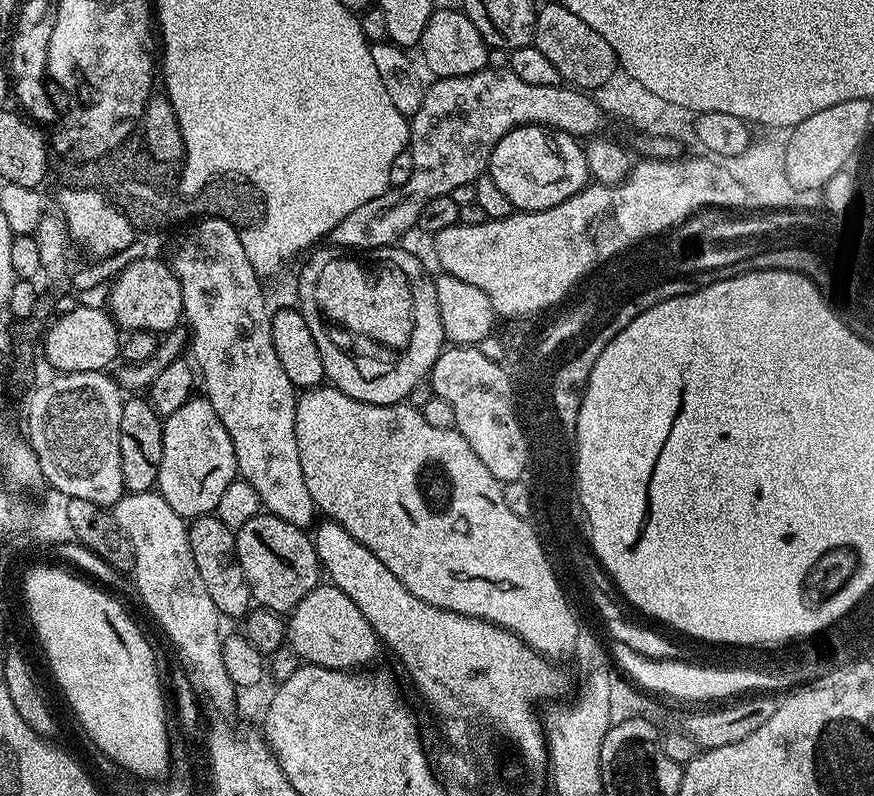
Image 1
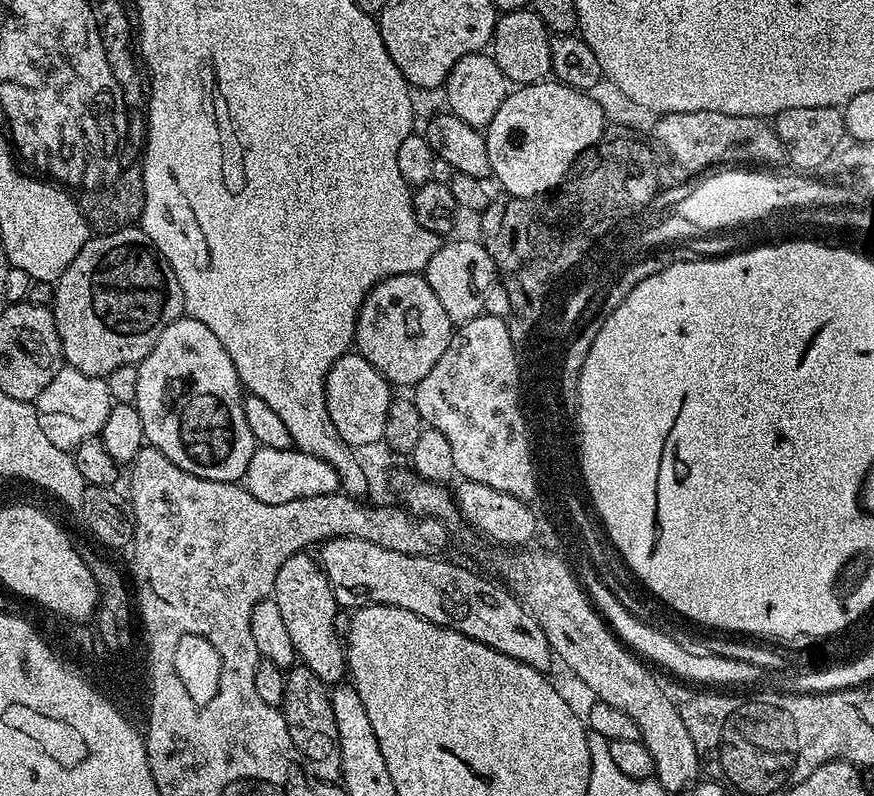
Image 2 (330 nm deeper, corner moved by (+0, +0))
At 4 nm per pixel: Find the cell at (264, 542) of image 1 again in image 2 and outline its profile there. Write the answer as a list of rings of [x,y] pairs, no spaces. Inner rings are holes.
[[[307,551],[296,552],[282,562],[282,570],[278,570],[274,578],[271,599],[276,601],[282,614],[282,622],[290,633],[290,642],[294,642],[299,663],[314,670],[322,683],[335,686],[346,676],[346,648],[341,633],[340,636],[336,633],[338,605],[319,559],[315,555],[308,555],[312,554]]]

